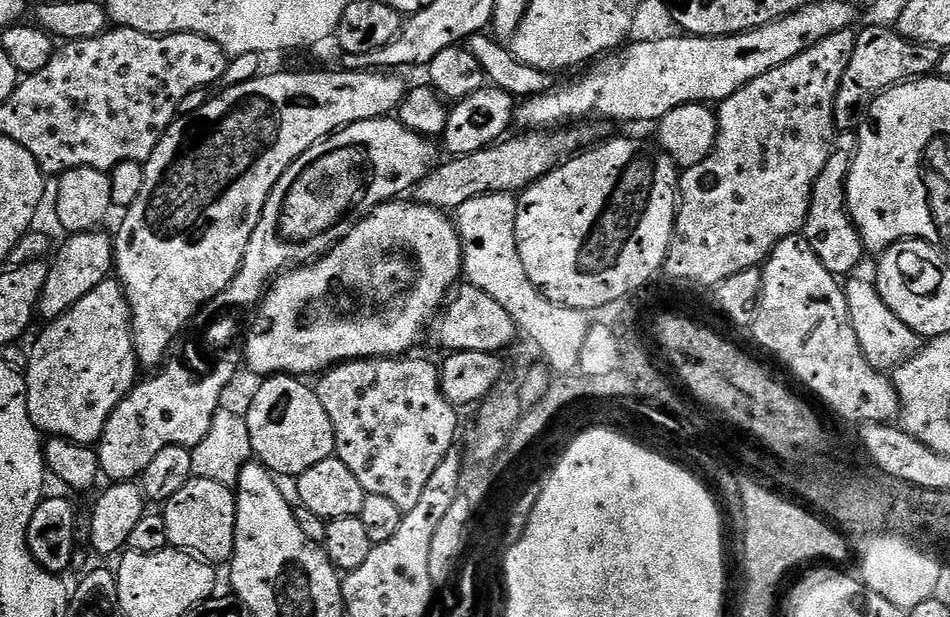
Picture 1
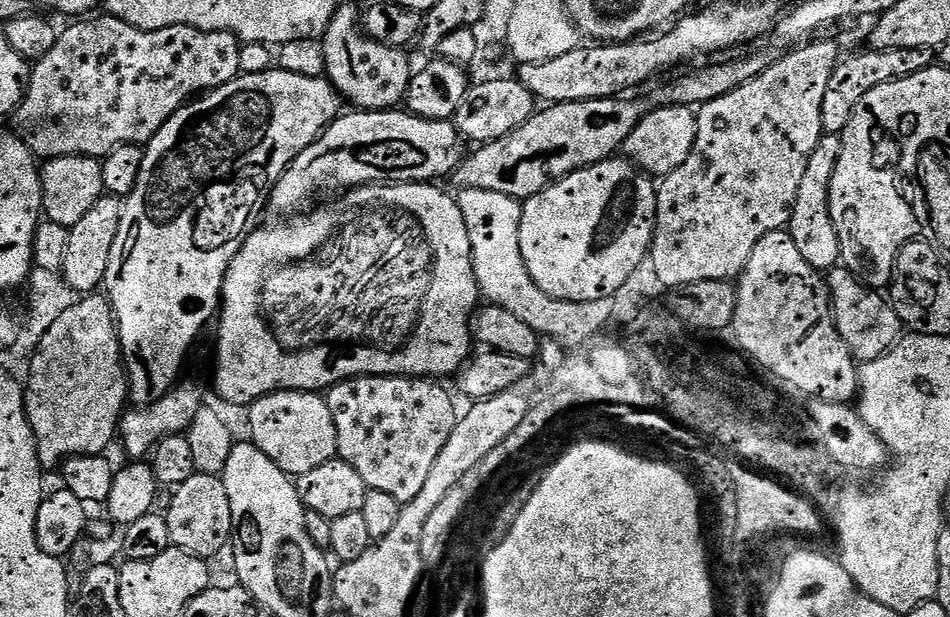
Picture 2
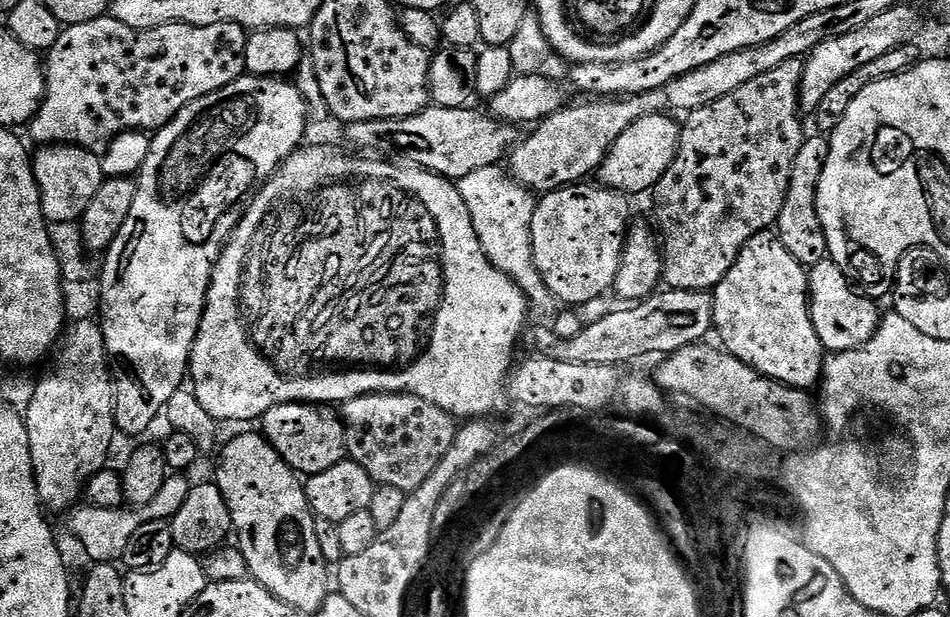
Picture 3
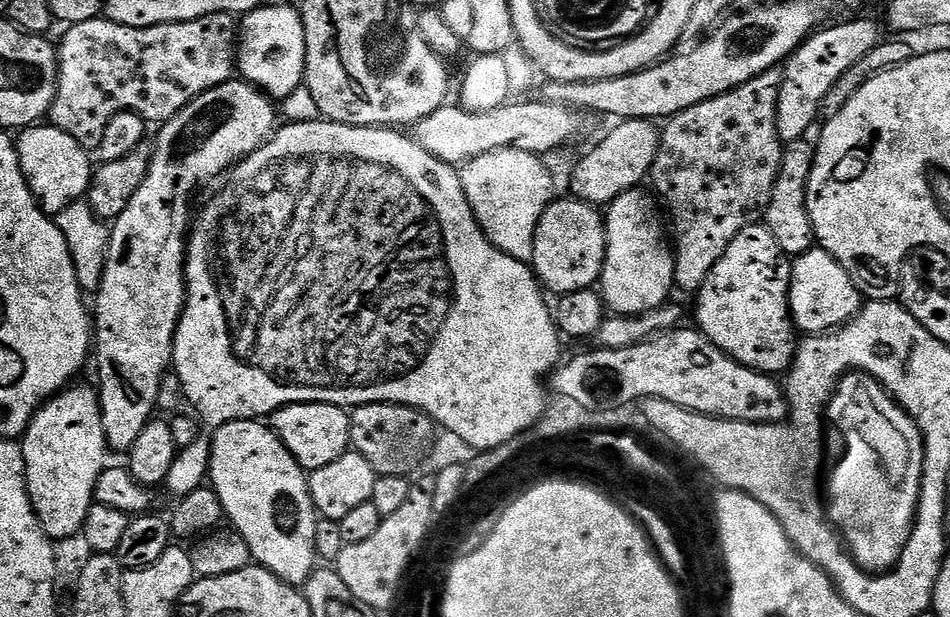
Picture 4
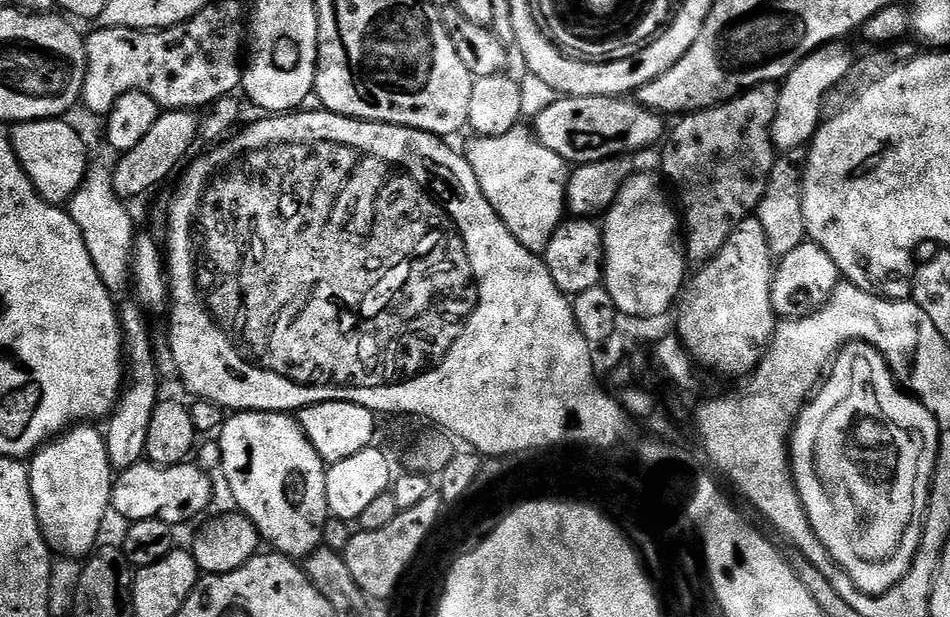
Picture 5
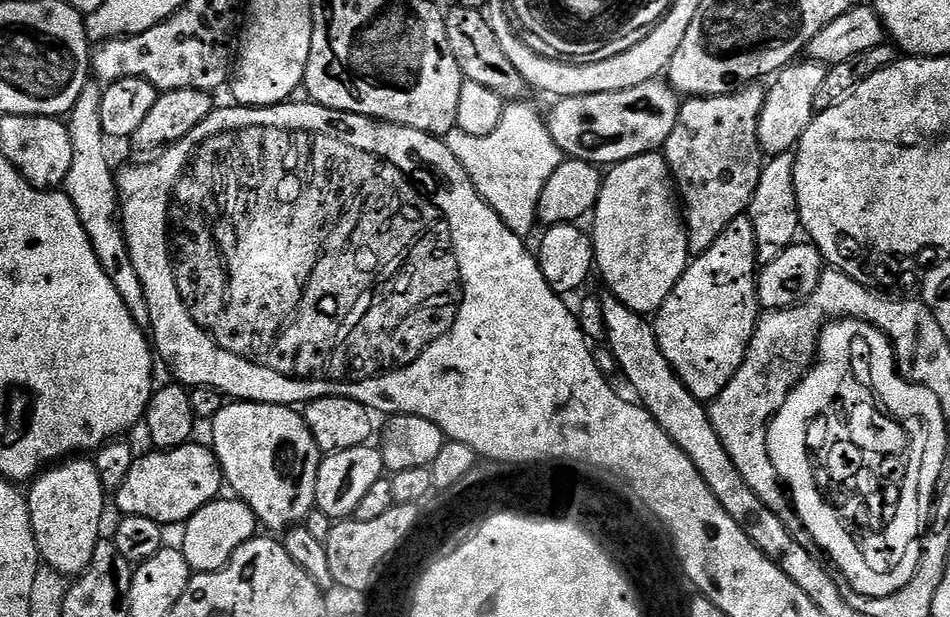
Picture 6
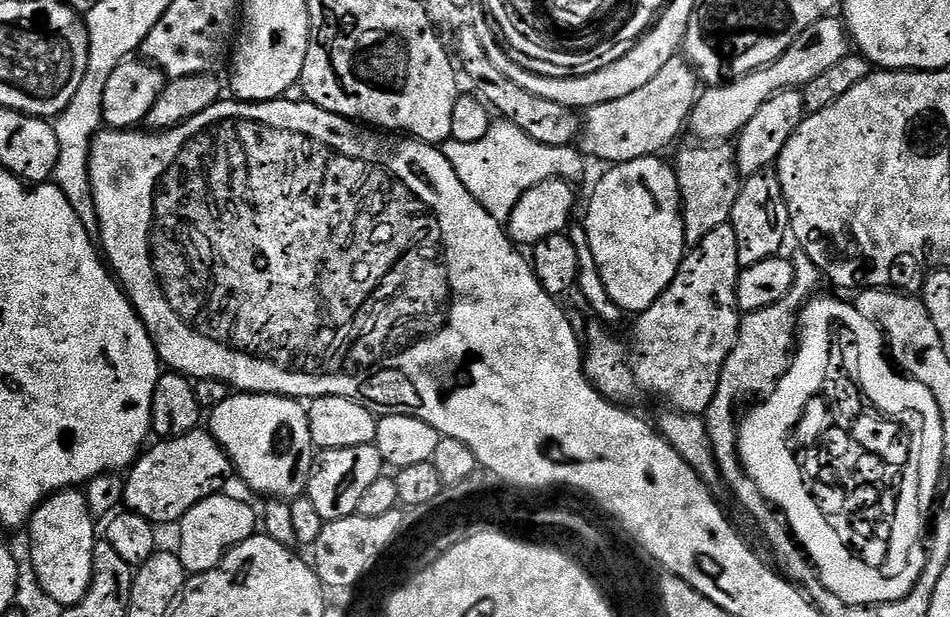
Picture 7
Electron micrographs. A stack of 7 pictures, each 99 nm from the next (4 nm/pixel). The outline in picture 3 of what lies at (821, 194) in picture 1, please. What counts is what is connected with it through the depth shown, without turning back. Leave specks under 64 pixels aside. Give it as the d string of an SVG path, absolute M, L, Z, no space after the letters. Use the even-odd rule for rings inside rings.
M824 134L809 135L798 158L794 158L794 170L790 174L790 190L786 192L786 202L782 204L782 214L778 214L774 231L780 237L782 246L798 258L798 262L811 266L822 262L828 256L826 234L822 230L822 218L818 218L818 182L830 154L829 137Z

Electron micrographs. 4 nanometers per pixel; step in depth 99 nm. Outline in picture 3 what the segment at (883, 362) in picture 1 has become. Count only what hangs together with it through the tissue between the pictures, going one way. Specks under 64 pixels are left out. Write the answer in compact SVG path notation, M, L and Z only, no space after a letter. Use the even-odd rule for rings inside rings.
M831 258L811 265L808 274L808 305L820 341L829 353L861 348L874 336L882 319L882 311L876 304L879 303L849 280L848 275Z

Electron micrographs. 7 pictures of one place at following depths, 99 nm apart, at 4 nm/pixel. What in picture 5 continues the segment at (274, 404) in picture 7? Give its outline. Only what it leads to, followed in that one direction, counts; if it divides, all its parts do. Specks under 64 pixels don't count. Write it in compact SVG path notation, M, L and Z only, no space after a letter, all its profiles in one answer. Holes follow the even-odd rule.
M237 412L229 415L218 429L220 436L220 472L224 475L224 484L228 487L228 492L232 495L232 500L237 504L239 511L246 517L253 526L256 527L256 535L261 541L269 544L269 549L275 550L279 555L289 558L302 558L317 547L318 528L312 525L312 516L308 513L308 487L312 484L312 471L318 465L318 457L310 446L310 442L304 436L304 431L300 429L299 423L287 412Z

